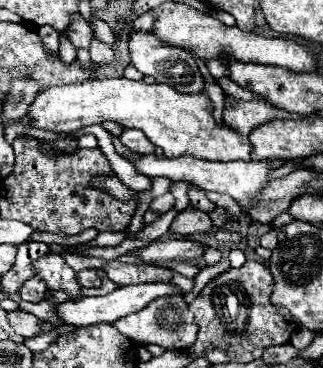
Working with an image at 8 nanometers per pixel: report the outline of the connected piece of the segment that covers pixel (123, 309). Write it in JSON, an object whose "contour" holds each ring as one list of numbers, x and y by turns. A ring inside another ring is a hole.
{"contour":[[153,283,153,285,129,285,129,287,117,287,115,291,111,291,109,295,103,297,81,297,79,301,67,301,57,305,57,317,65,323,65,325,73,325,73,327,87,327,87,325,95,325,95,323,115,323,121,317,127,317,131,313,141,311,149,301,163,297,163,295,173,295,179,293,179,289,169,283,169,285,161,285,161,283]]}

